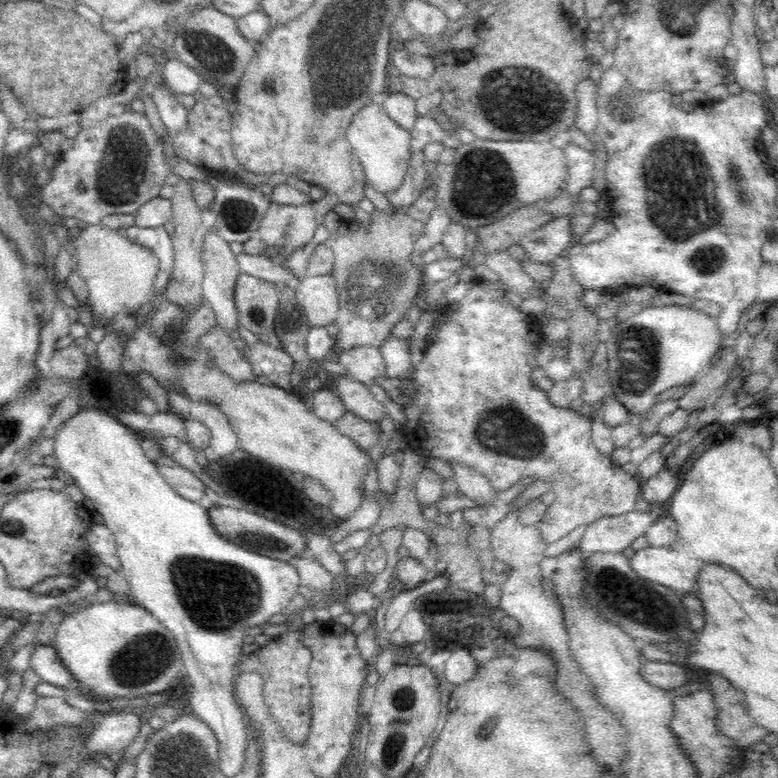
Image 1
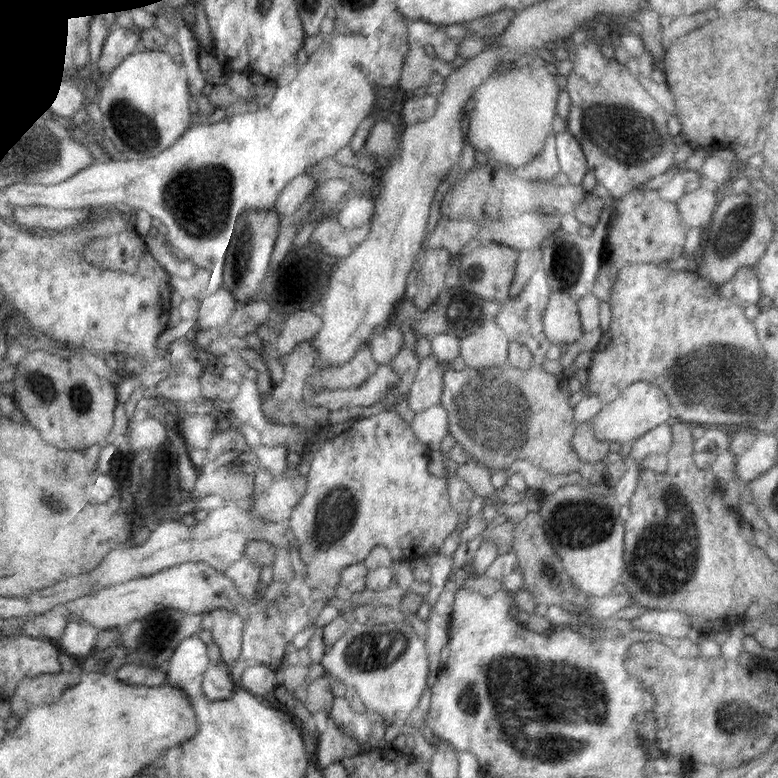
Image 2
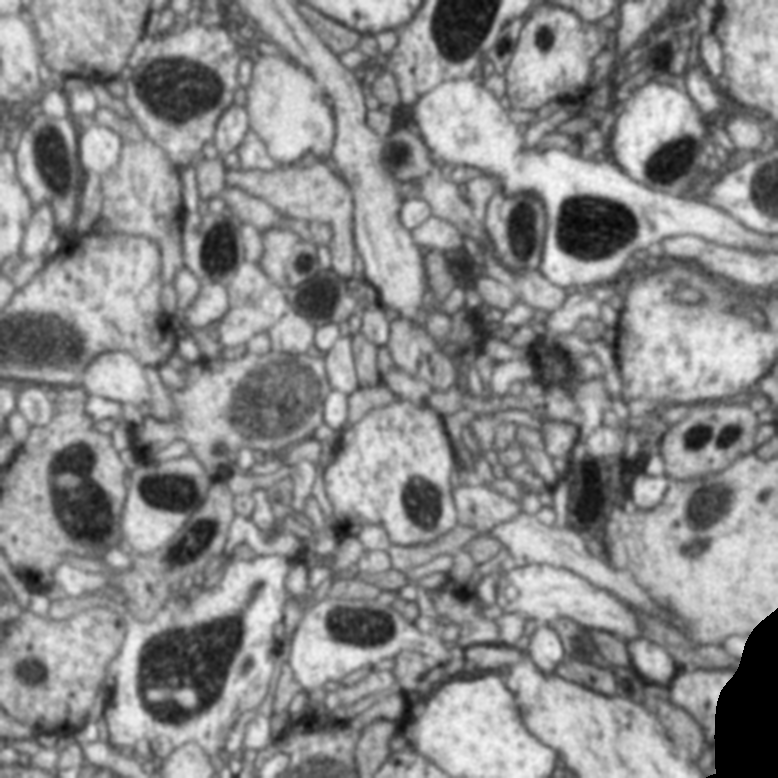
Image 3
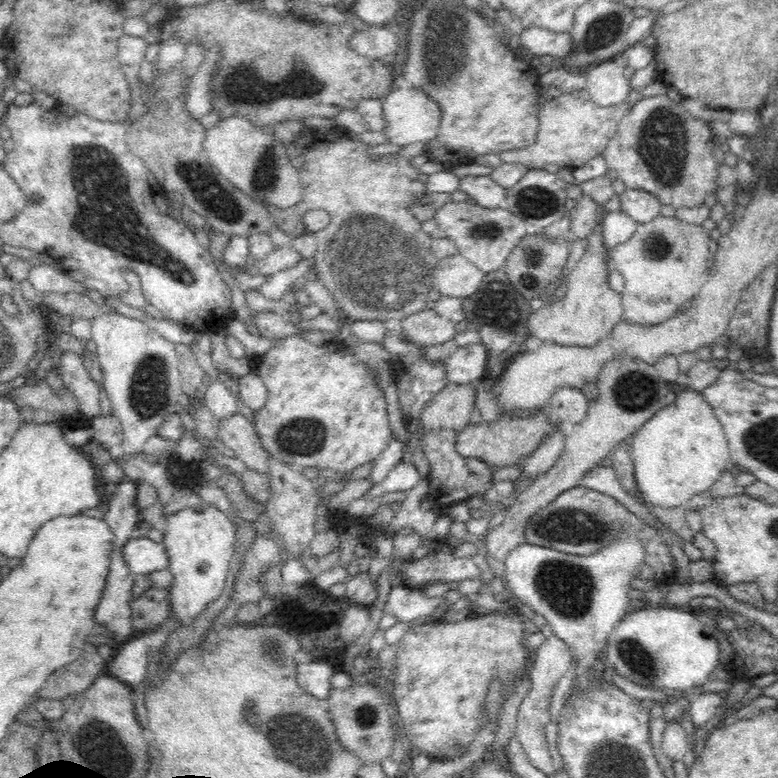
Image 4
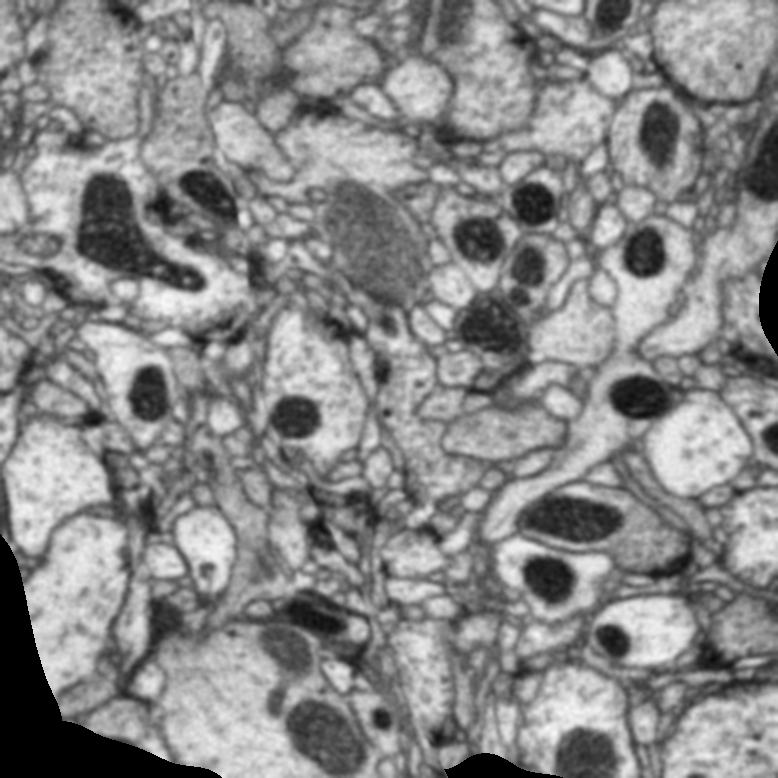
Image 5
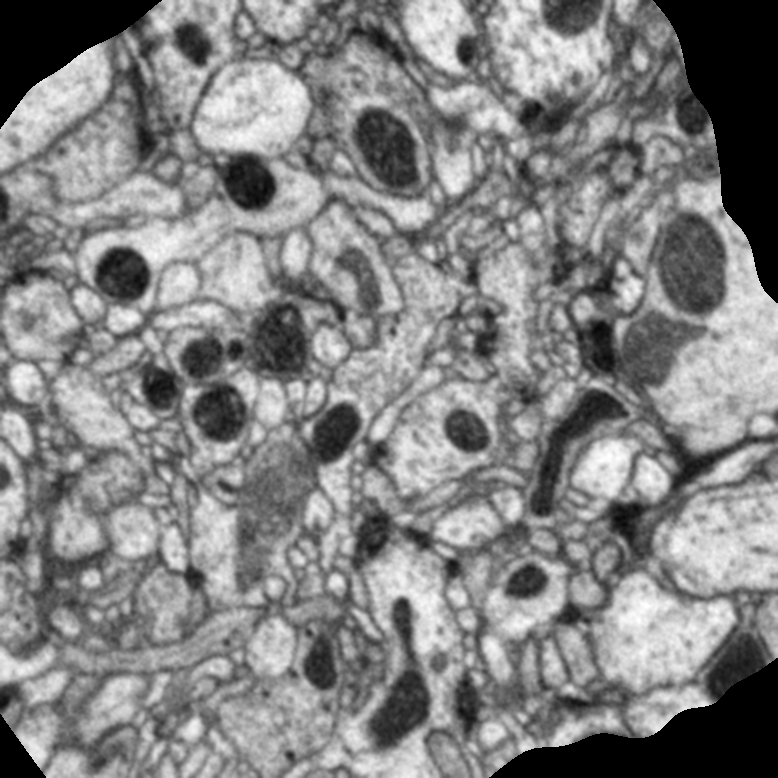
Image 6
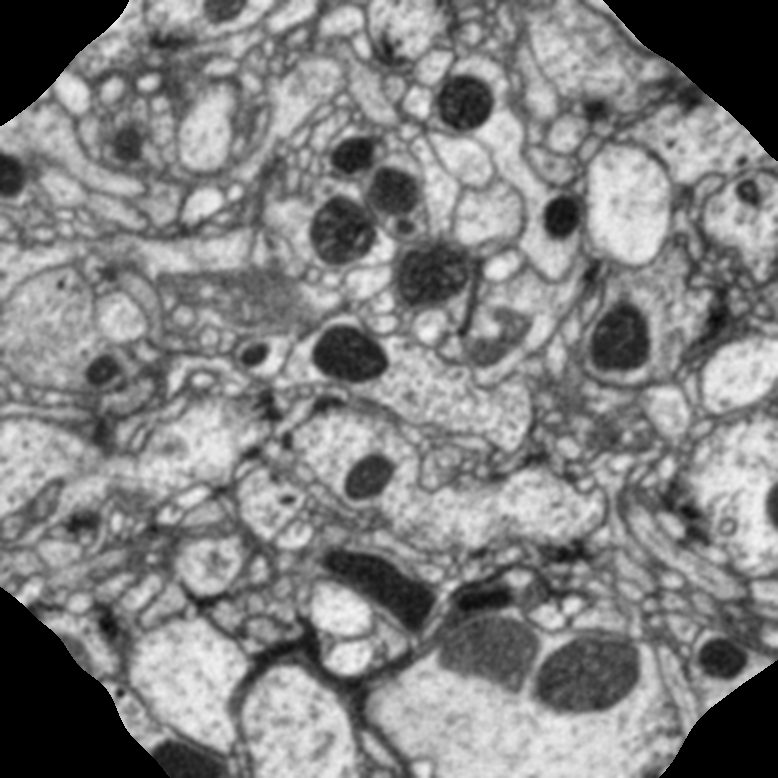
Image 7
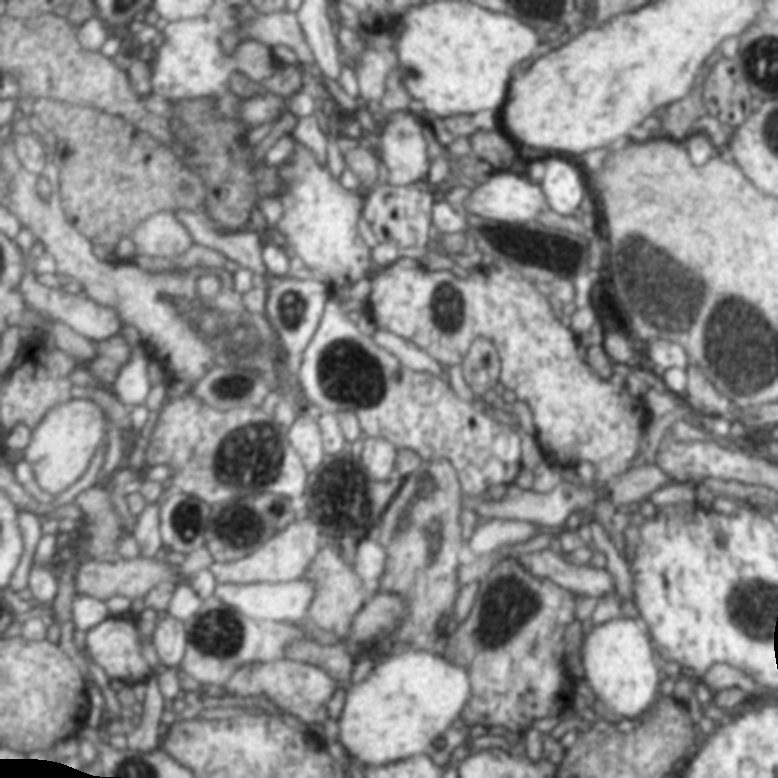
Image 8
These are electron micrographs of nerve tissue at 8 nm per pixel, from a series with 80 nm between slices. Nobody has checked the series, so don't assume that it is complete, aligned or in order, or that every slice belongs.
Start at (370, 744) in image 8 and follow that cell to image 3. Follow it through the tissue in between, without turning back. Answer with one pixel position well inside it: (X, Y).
(601, 214)

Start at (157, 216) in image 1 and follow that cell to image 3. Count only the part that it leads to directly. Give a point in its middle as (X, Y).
(232, 126)

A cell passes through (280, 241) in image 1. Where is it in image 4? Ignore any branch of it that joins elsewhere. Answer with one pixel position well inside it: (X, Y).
(489, 195)

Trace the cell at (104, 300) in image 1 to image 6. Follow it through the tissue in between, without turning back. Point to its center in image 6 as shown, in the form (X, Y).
(123, 265)

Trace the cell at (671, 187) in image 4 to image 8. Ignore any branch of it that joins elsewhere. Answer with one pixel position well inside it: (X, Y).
(116, 643)

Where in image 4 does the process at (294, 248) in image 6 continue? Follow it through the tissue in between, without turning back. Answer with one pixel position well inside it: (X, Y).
(571, 406)

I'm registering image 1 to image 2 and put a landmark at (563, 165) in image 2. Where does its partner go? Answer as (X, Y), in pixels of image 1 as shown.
(159, 219)

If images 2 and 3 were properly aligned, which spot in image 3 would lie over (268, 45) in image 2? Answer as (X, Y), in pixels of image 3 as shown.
(540, 85)

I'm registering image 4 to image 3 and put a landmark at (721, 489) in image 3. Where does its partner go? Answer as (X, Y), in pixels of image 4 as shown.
(310, 750)

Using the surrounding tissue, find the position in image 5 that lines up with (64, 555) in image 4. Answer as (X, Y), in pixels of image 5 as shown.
(81, 562)

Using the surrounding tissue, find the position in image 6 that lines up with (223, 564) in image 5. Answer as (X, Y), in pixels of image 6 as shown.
(618, 438)

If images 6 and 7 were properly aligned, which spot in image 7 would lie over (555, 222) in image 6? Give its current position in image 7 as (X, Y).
(598, 533)

